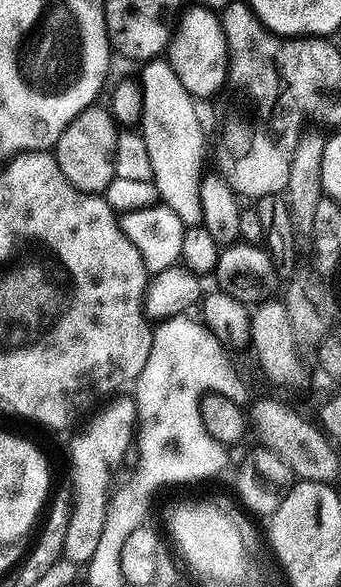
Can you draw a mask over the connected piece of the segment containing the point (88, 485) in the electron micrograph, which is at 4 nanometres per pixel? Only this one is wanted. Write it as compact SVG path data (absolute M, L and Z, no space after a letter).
M122 396L109 400L104 409L99 408L84 423L87 423L85 427L71 439L68 447L72 505L66 526L62 529L65 535L63 556L79 565L89 562L96 551L112 495L112 473L123 466L125 454L134 441L136 402L129 396Z

